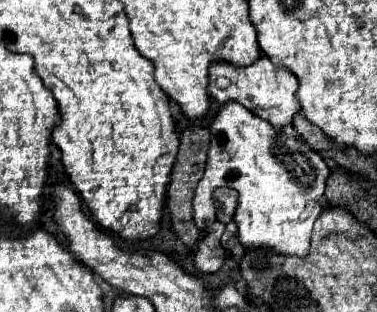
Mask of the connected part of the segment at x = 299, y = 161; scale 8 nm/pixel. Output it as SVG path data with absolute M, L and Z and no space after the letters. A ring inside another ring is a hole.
M228 100L228 104L220 106L220 110L216 112L210 124L210 150L208 150L206 172L198 182L194 204L192 204L194 222L200 230L204 230L206 226L216 221L214 188L228 186L238 192L238 208L236 208L234 222L238 226L238 238L244 248L262 246L262 248L272 248L278 254L306 256L310 248L312 224L324 208L324 188L326 188L328 174L330 170L322 160L322 156L316 154L316 150L312 150L310 146L306 146L304 140L300 140L292 132L286 134L286 130L274 128L270 122L254 116L242 104L236 104L236 100Z

